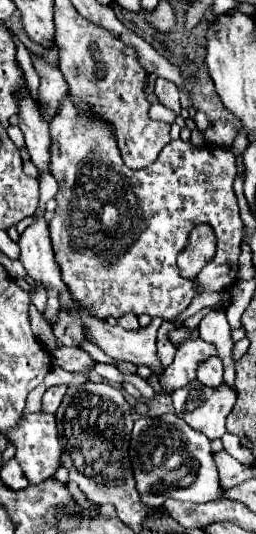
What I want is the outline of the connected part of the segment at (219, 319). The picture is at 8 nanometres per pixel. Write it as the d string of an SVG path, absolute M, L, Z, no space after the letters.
M213 309L211 313L207 313L199 323L199 337L203 337L203 341L213 343L217 347L217 355L225 365L225 383L233 387L235 385L235 367L231 359L233 341L231 341L231 327L227 323L225 311Z

